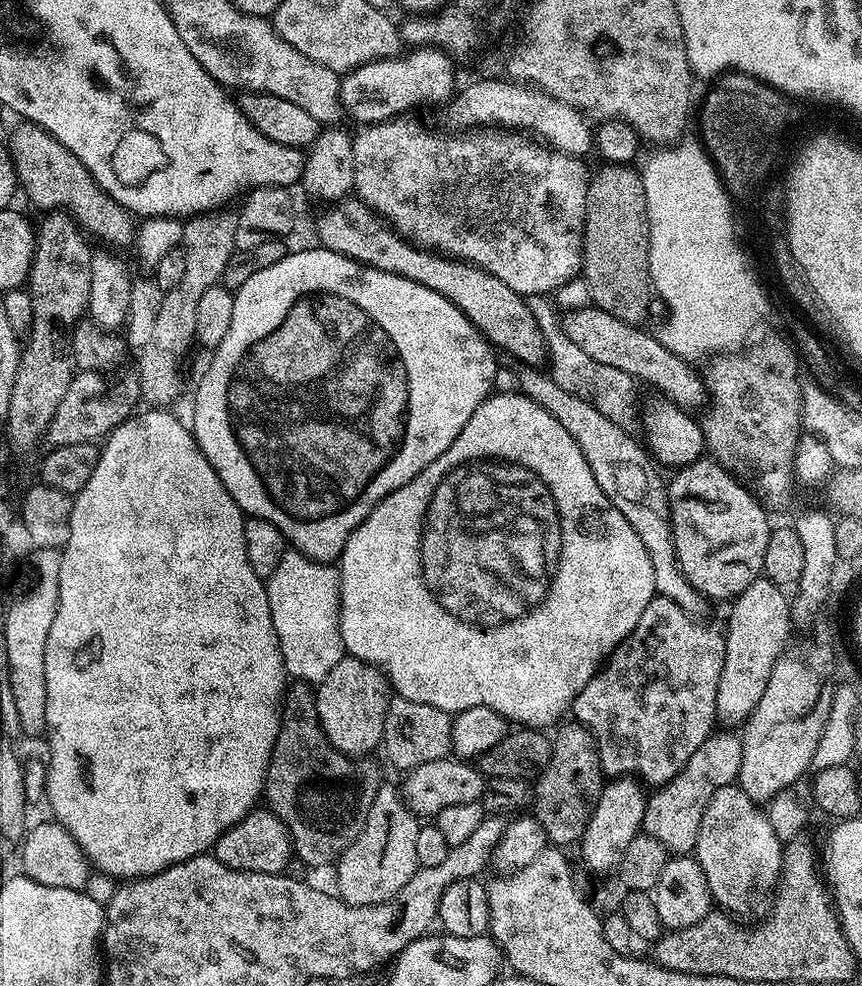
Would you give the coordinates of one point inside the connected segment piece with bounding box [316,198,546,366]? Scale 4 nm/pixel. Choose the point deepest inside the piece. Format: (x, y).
(348, 227)

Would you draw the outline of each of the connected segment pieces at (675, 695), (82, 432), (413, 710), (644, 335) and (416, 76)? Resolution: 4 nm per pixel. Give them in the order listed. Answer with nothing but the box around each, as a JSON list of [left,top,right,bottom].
[[570,594,726,786],[48,370,141,447],[382,695,453,770],[562,306,706,410],[340,46,458,126]]

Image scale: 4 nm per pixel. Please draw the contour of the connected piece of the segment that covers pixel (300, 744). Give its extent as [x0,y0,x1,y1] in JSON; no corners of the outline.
[262,683,381,869]

